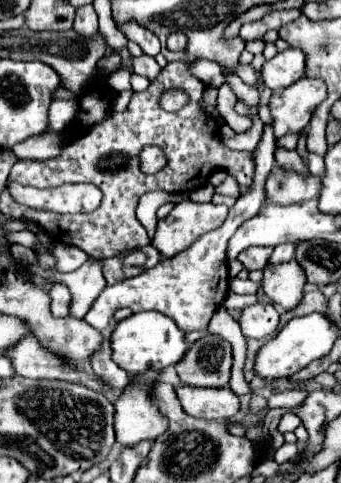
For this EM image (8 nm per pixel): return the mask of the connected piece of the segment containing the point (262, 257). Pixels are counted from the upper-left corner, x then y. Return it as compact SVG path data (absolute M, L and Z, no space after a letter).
M251 246L245 252L241 252L237 258L245 266L245 270L261 270L271 258L273 248L261 248L261 246Z

